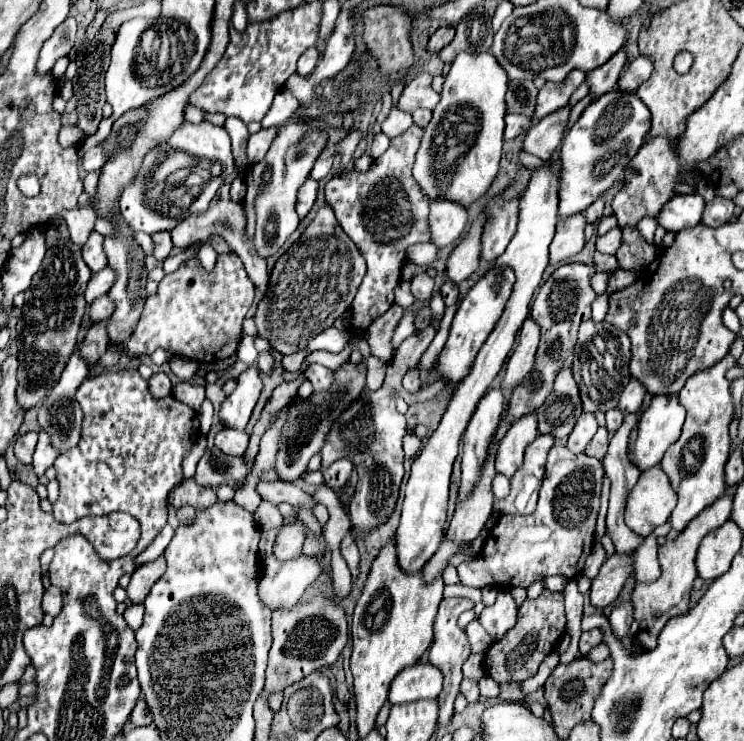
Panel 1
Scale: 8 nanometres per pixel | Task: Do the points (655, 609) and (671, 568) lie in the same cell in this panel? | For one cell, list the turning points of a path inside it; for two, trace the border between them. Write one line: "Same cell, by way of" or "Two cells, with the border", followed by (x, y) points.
Same cell, by way of (674, 589)

